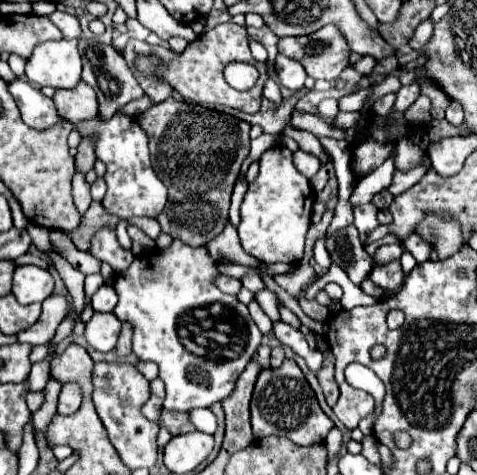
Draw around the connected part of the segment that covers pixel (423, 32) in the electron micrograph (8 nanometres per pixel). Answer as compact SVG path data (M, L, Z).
M427 18L417 30L415 30L415 34L413 34L413 38L409 40L409 46L413 48L413 50L421 50L427 42L429 42L429 38L433 36L433 20L431 18Z

